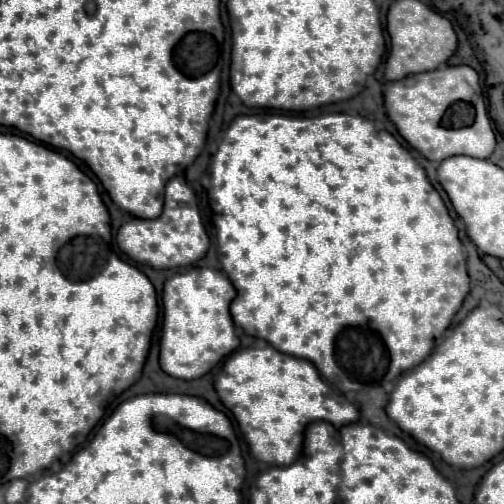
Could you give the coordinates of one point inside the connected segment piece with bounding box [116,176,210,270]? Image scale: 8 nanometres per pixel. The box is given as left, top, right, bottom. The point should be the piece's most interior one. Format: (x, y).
(177, 237)

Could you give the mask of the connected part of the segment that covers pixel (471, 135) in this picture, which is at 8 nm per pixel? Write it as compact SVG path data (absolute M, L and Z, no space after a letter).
M440 66L432 72L410 74L384 90L384 108L400 136L430 162L466 154L488 158L496 148L484 98L478 90L478 74L470 66Z

